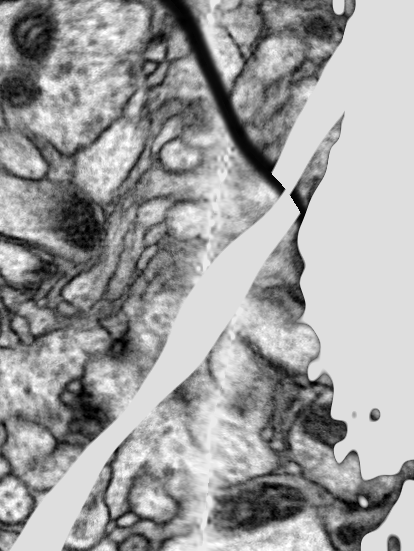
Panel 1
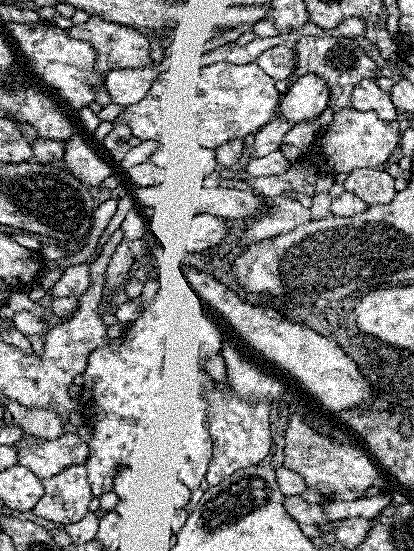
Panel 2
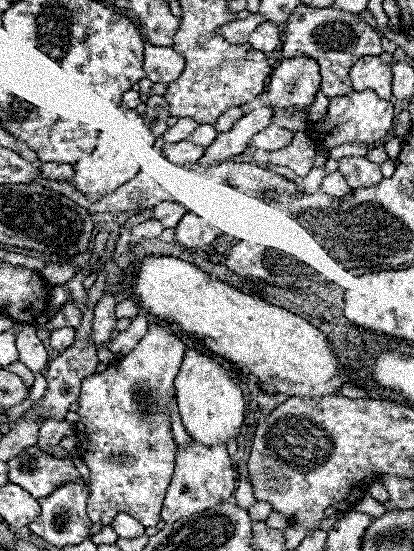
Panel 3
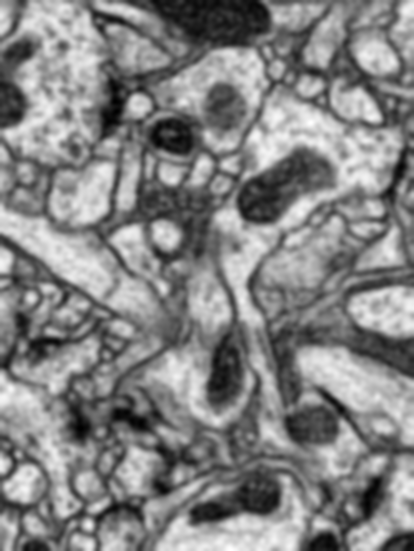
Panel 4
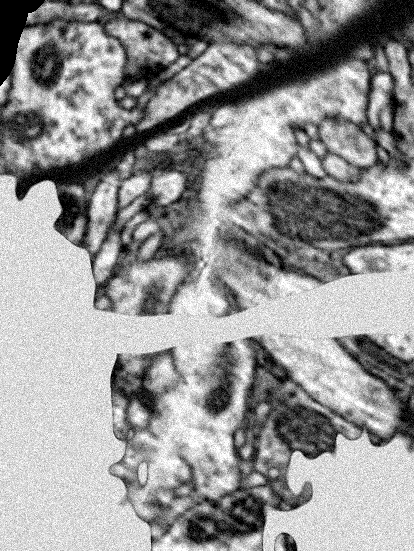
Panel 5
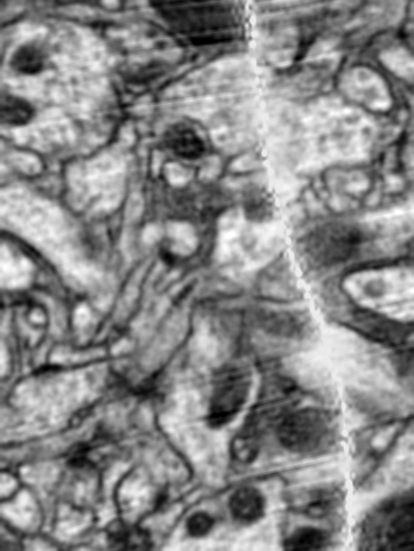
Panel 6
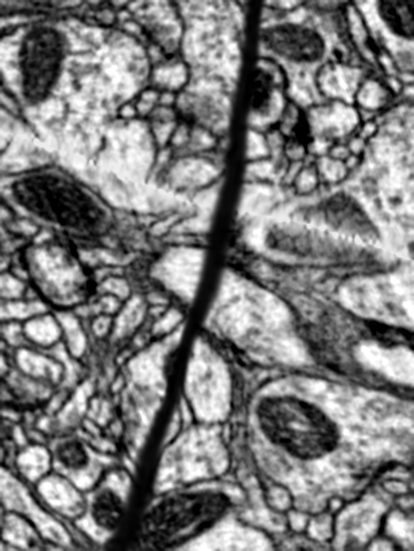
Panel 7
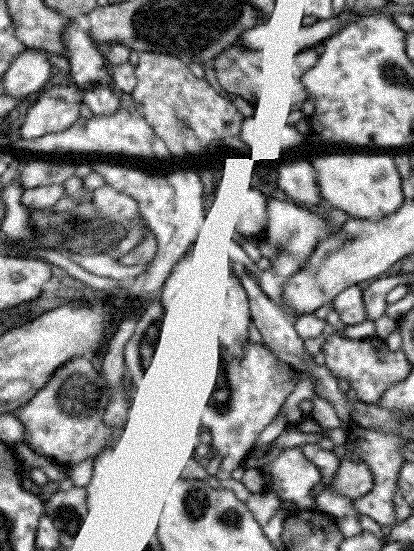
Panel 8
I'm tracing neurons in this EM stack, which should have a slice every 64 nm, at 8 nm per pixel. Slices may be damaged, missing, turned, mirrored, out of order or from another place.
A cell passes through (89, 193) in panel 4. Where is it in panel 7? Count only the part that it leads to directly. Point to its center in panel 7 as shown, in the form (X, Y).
(128, 152)

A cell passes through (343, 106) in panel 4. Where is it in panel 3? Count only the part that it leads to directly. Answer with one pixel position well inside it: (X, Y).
(369, 73)

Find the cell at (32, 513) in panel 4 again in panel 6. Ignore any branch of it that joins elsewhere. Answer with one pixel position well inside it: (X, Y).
(36, 547)

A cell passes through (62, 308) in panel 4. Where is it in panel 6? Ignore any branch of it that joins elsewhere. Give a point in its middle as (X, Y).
(85, 324)

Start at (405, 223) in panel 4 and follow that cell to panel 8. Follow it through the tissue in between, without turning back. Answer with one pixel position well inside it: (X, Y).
(6, 178)

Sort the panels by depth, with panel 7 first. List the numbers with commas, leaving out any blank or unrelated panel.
7, 3, 2, 1, 5, 6, 8, 4

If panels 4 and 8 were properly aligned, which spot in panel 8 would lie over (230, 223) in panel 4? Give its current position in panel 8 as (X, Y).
(180, 180)

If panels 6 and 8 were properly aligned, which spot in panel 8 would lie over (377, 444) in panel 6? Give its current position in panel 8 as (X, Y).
(9, 436)

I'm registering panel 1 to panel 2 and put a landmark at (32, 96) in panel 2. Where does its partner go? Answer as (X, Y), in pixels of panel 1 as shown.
(39, 104)

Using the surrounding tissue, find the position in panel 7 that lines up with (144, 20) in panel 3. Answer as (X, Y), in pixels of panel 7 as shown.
(145, 29)

